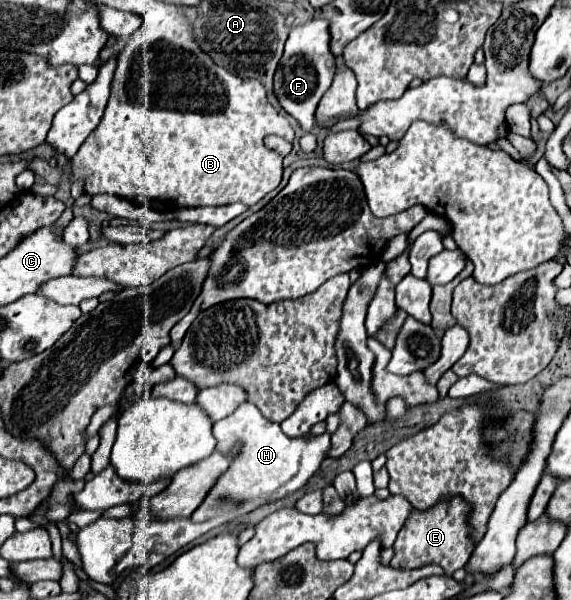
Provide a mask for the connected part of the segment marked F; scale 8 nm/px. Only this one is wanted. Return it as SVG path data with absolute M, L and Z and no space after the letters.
M313 18L301 26L293 26L285 44L283 58L275 72L273 92L281 108L287 114L291 114L305 132L311 132L315 128L315 110L319 106L319 100L331 86L333 72L335 72L335 56L329 50L327 20Z

